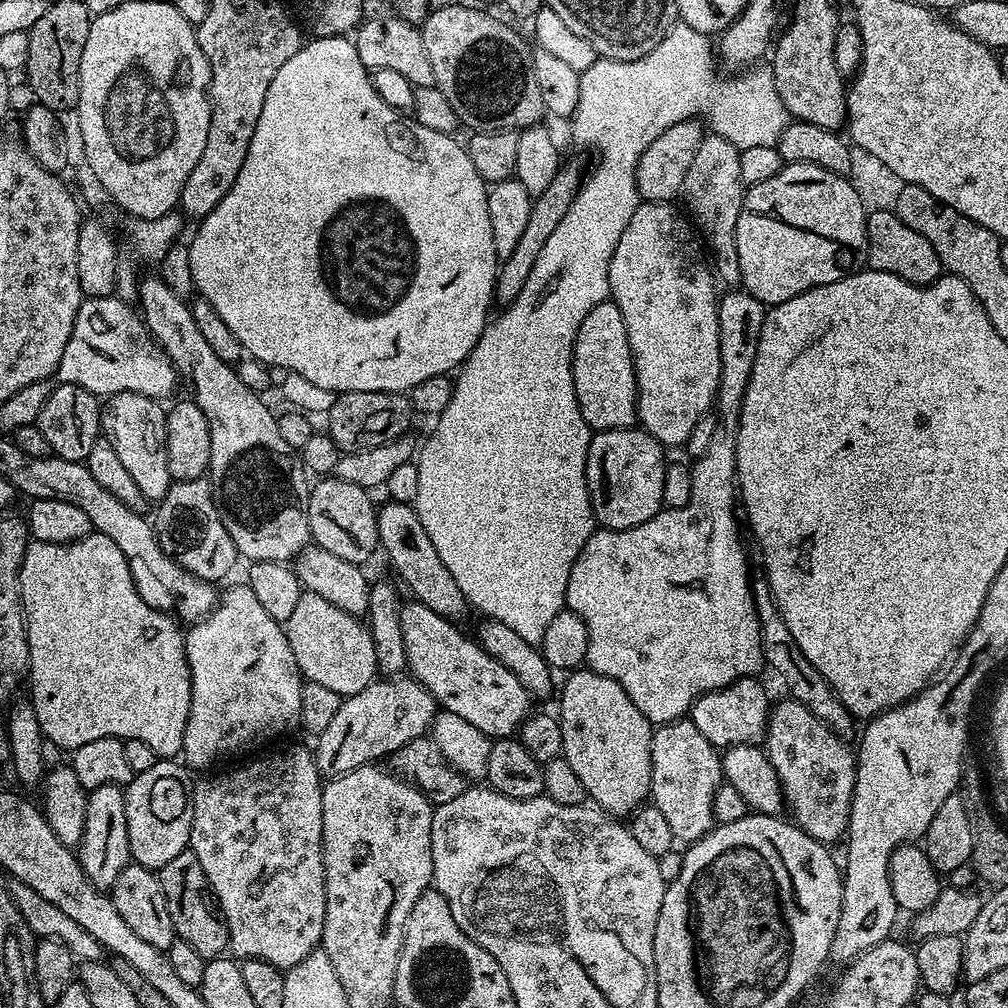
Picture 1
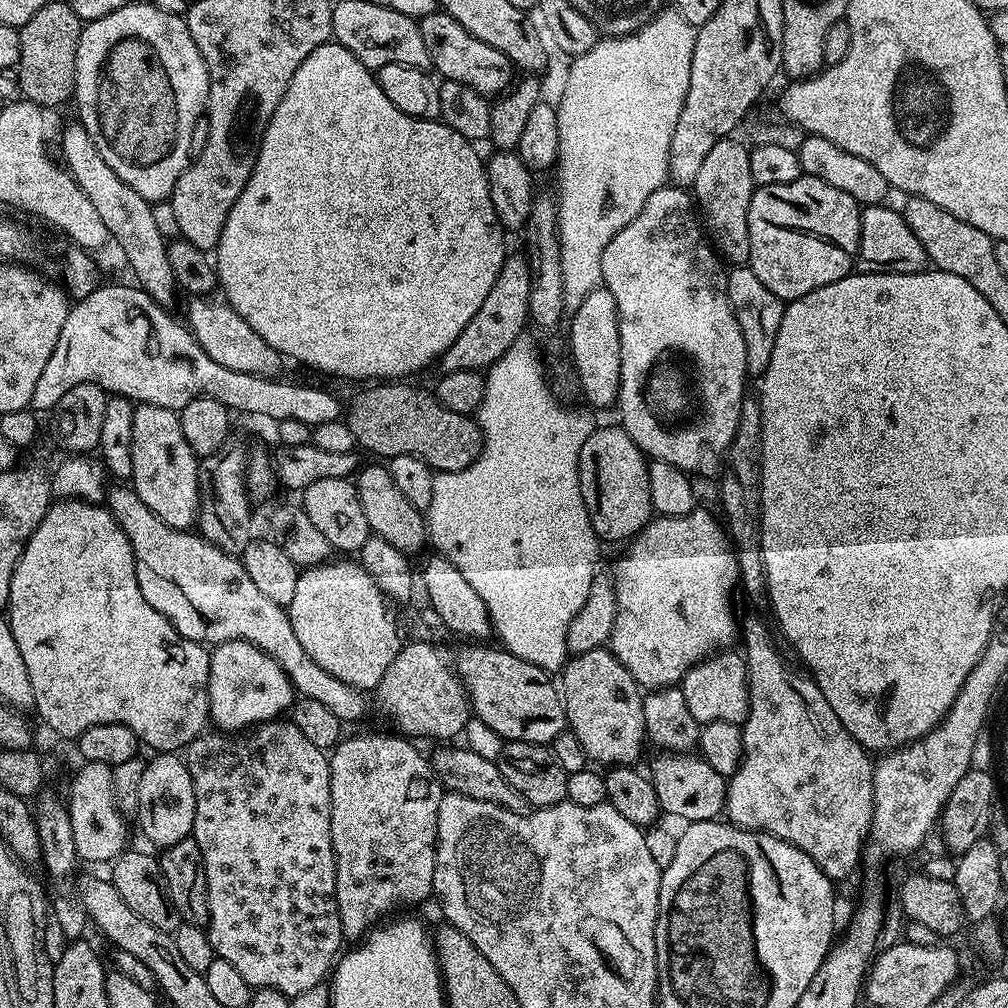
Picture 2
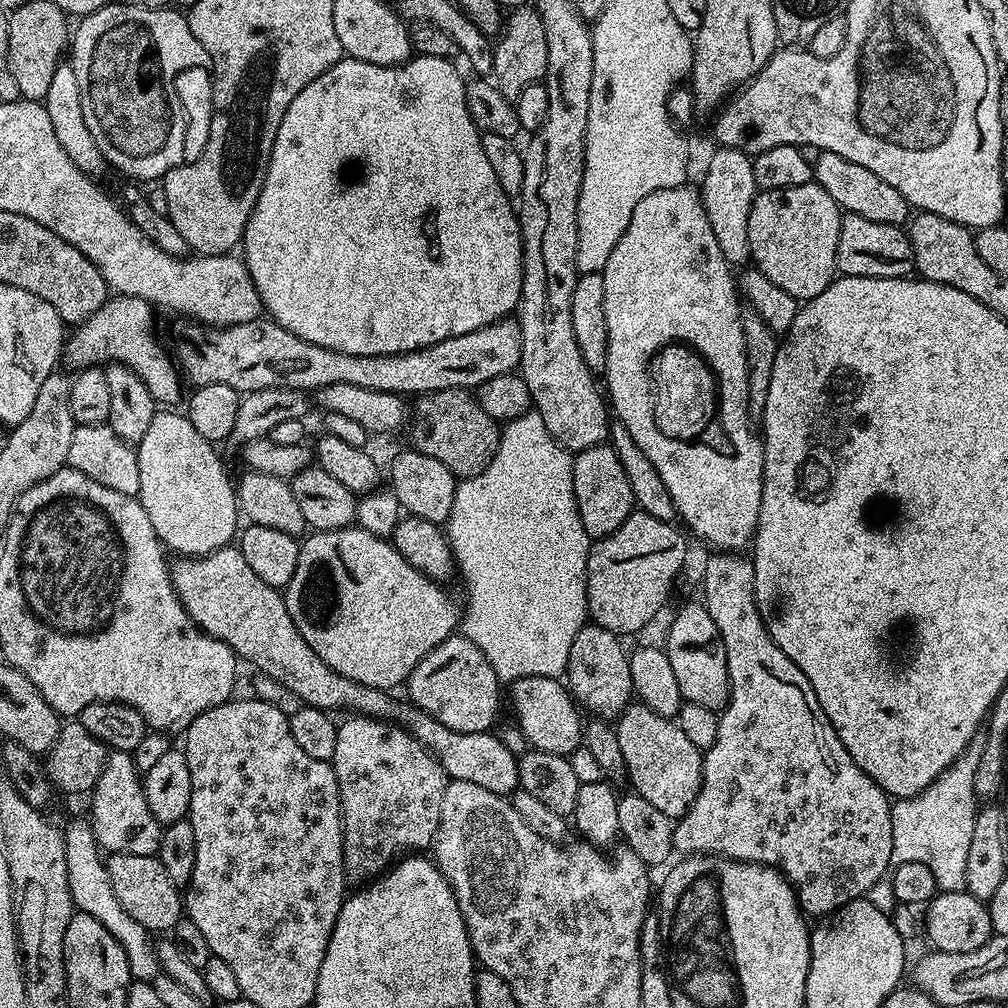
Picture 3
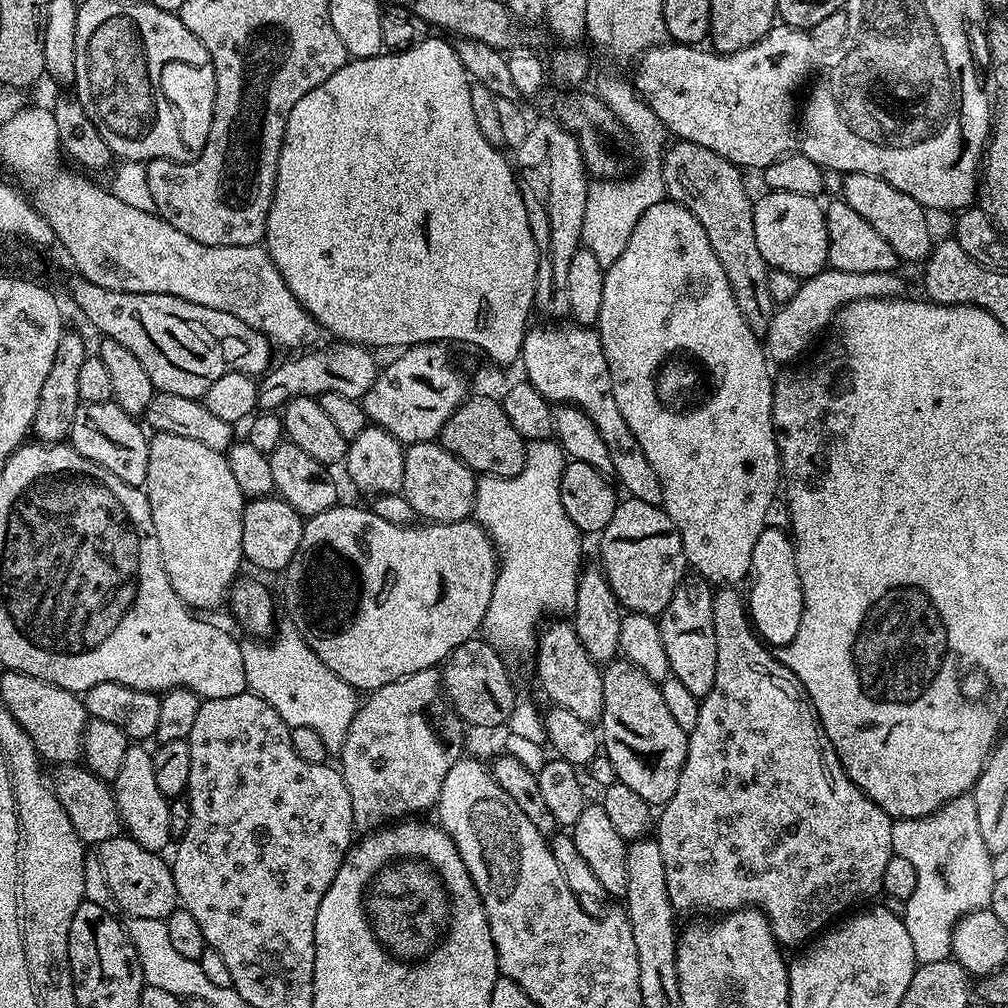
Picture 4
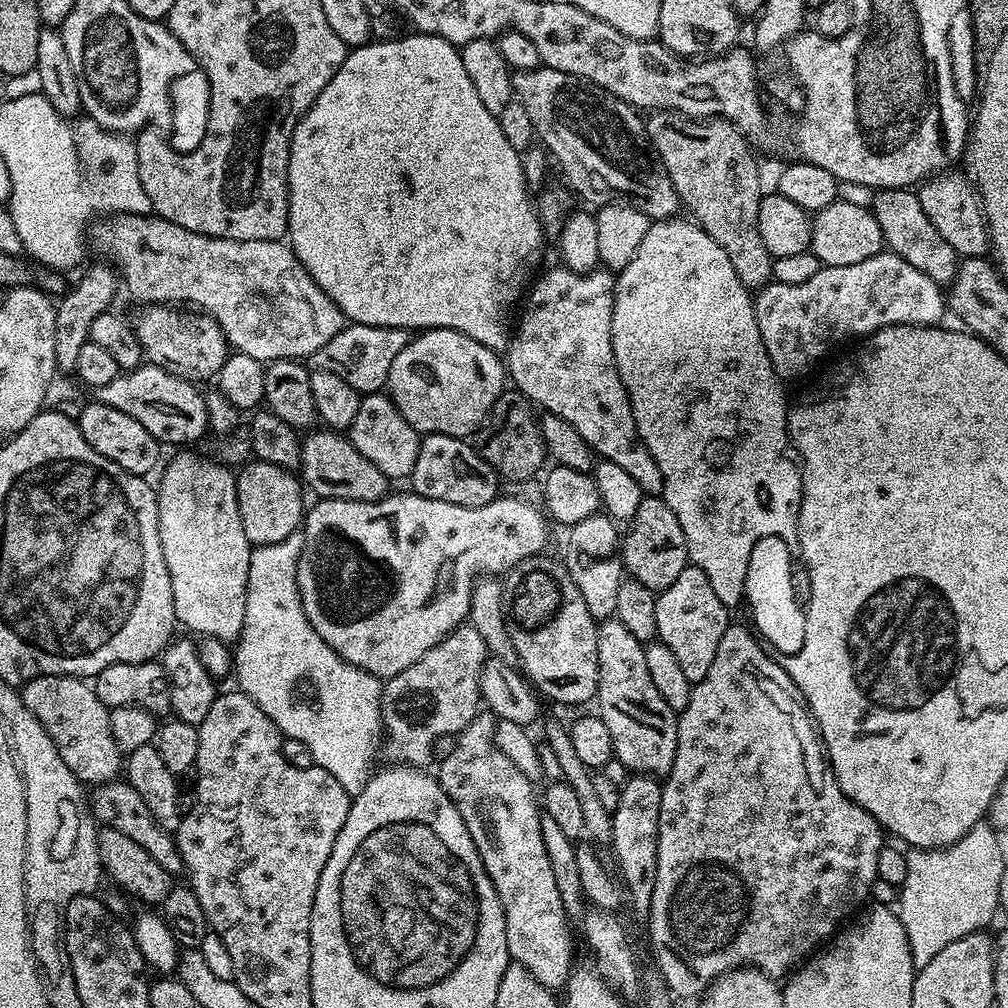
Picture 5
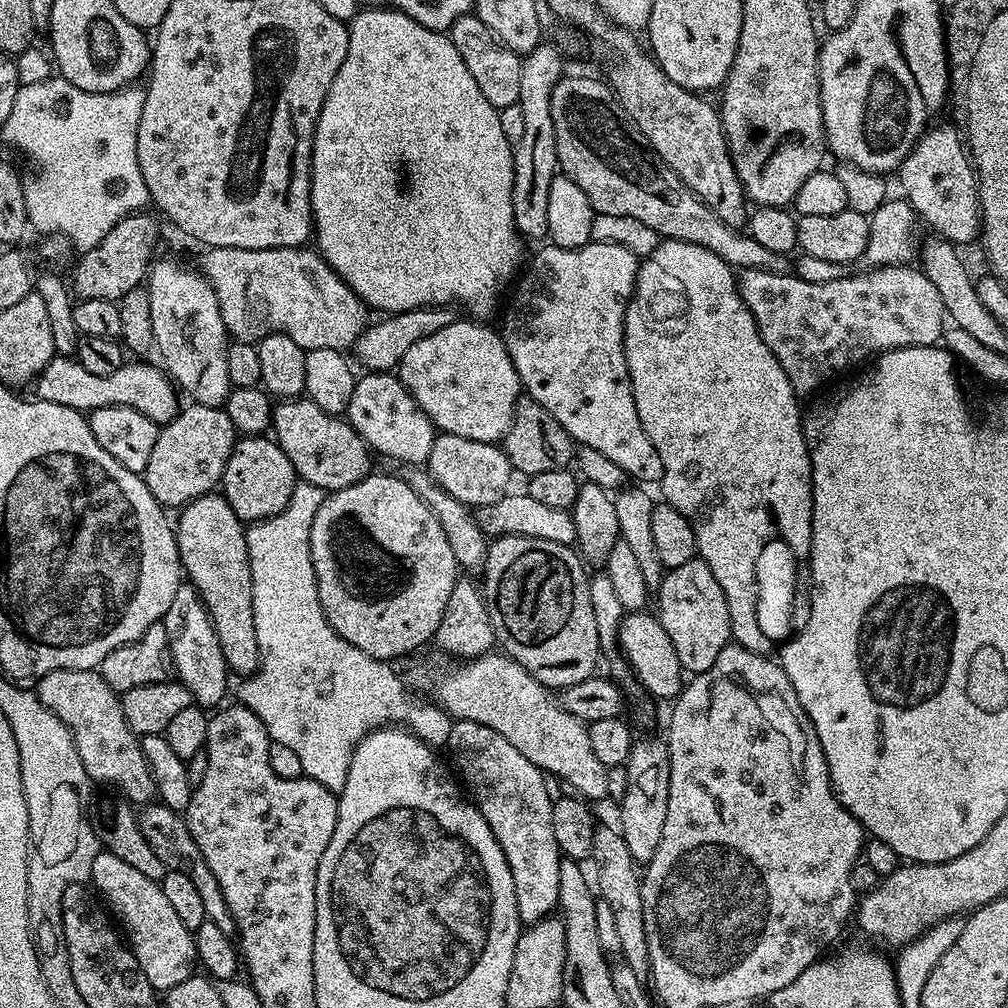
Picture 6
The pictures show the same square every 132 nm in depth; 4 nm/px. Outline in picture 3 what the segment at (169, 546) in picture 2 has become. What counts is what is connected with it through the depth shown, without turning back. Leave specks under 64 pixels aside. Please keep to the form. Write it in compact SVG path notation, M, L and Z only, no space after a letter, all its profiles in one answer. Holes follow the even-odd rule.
M225 546L214 550L205 556L180 556L170 564L172 573L172 585L186 610L186 614L193 622L198 625L200 631L208 636L213 636L215 640L226 642L241 661L249 660L257 669L257 673L274 678L290 694L294 694L300 699L301 705L309 708L322 708L333 710L332 708L353 708L353 713L361 716L370 716L374 720L387 720L389 724L398 724L413 736L424 749L436 757L436 761L442 766L445 776L449 780L461 780L462 782L474 782L474 786L482 786L482 790L490 790L494 794L508 798L512 793L520 788L518 778L518 766L520 765L517 753L512 753L498 737L492 736L491 731L487 732L459 732L450 730L450 726L442 726L438 718L426 714L426 710L417 708L411 702L403 699L395 700L391 691L382 688L371 688L362 686L326 666L314 650L298 634L294 622L290 618L290 610L286 610L286 602L283 595L277 589L266 586L258 574L246 563L246 558L242 558L239 547Z

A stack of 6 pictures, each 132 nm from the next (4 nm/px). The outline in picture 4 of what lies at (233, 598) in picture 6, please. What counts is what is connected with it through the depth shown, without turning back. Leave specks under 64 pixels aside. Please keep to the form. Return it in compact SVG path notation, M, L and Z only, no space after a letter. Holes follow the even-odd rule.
M156 432L148 441L148 449L150 450L150 466L146 470L144 488L147 491L150 510L154 518L154 530L158 534L158 550L162 554L164 569L170 578L170 586L174 586L178 598L182 598L182 602L193 610L216 608L223 600L225 603L226 597L237 579L238 573L236 571L239 570L240 564L245 563L244 551L242 550L242 514L246 503L244 491L238 486L238 482L234 482L234 474L230 474L227 455L223 452L210 450L210 446L202 446L202 442L194 442L194 438L182 438L178 434Z

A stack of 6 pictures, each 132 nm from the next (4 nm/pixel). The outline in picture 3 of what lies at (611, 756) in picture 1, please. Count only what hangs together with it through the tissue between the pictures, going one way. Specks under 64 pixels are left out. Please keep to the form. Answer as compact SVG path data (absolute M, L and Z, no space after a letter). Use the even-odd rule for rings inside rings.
M588 622L570 646L566 687L581 709L592 711L596 718L616 718L628 707L634 693L630 682L629 653L620 645L621 637L602 626Z

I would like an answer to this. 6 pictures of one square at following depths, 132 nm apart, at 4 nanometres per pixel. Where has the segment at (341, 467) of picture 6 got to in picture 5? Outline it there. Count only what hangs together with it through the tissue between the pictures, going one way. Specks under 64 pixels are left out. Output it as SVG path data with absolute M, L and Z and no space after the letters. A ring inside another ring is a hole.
M312 430L300 441L300 466L299 475L309 489L313 488L317 497L325 500L357 500L370 502L380 500L389 495L390 481L374 462L362 458L358 450L354 450L352 441L347 435L336 430ZM309 435L309 436L308 436ZM304 475L304 476L303 476ZM308 484L309 485L308 485Z

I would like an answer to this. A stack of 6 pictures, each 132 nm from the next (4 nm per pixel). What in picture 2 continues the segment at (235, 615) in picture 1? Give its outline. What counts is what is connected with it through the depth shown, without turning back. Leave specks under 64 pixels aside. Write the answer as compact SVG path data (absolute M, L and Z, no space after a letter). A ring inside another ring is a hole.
M231 640L215 645L208 661L208 715L219 731L236 734L283 717L291 709L294 689L287 674L258 646L245 640Z

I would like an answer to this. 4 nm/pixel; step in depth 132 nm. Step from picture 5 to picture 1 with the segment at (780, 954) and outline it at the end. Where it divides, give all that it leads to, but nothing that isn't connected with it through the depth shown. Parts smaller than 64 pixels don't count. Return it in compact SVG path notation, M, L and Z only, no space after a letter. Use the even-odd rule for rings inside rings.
M784 698L781 704L771 705L768 730L762 747L780 779L787 811L792 811L791 819L797 828L827 845L836 842L832 840L838 839L839 836L841 839L848 830L848 805L852 802L852 791L856 781L856 757L853 749L848 749L844 744L847 743L841 737L835 736L821 720L810 714L810 710L806 710L806 706L802 706L796 700Z

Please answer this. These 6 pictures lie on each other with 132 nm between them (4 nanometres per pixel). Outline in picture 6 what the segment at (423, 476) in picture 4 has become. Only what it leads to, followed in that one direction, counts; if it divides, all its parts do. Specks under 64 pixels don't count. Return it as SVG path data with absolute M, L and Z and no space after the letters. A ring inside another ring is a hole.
M447 434L437 435L433 442L426 461L426 471L436 479L438 486L442 486L442 490L446 490L446 494L477 509L485 508L509 495L508 483L514 477L513 466L503 447Z

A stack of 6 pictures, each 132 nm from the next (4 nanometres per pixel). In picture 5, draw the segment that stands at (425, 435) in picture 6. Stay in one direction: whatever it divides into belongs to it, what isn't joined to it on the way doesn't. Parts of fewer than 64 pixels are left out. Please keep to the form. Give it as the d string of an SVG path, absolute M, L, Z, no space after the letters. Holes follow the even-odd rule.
M383 391L365 395L358 406L358 415L355 416L351 426L347 428L346 435L352 441L354 450L358 450L358 454L362 454L362 458L374 462L374 466L378 466L378 470L382 470L382 474L386 474L389 481L396 482L403 476L404 479L411 477L414 462L418 462L418 450L422 436L421 433L414 430L414 426L410 426L410 422L406 422L406 418L402 418L402 414L398 414L398 406L394 406L391 396Z

